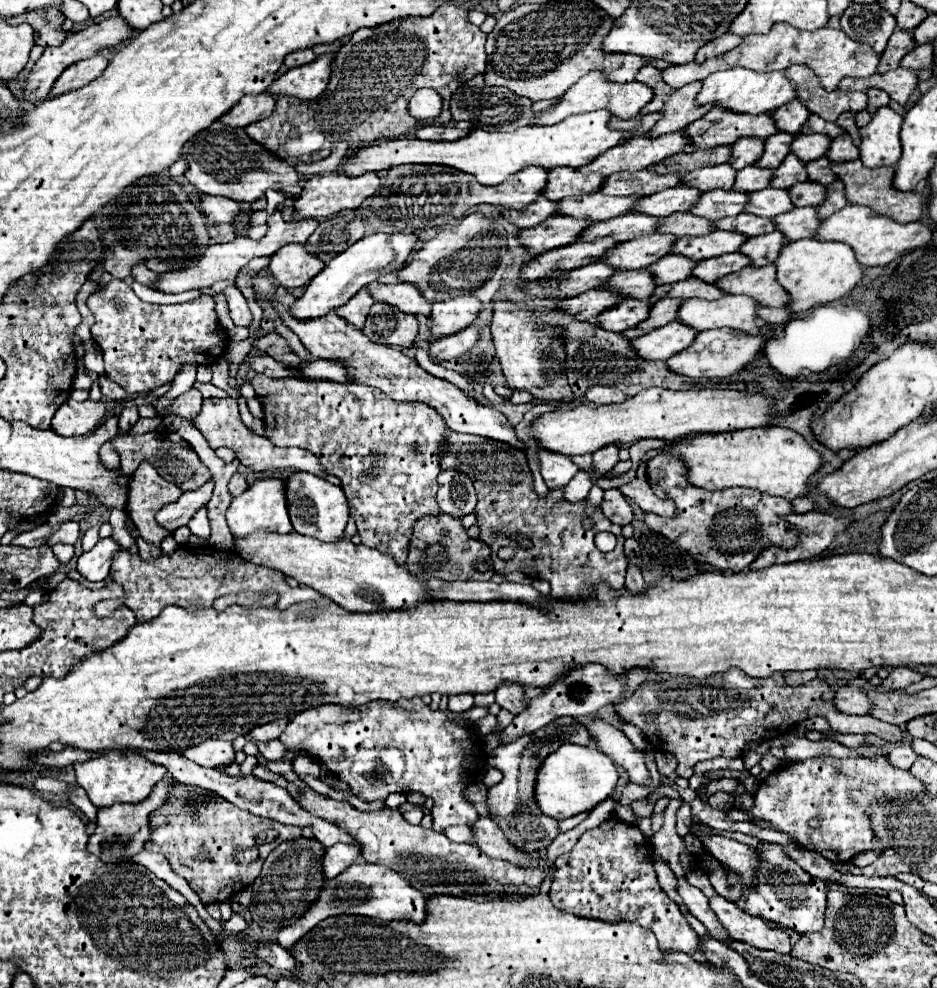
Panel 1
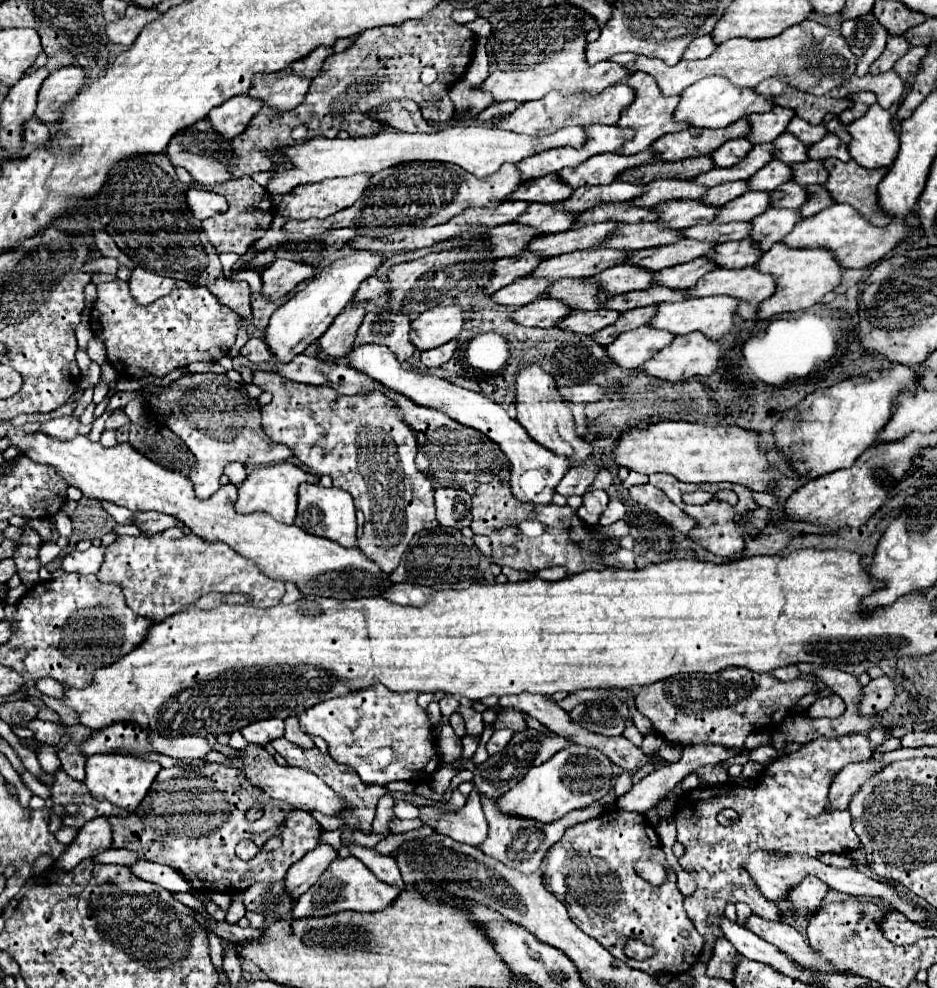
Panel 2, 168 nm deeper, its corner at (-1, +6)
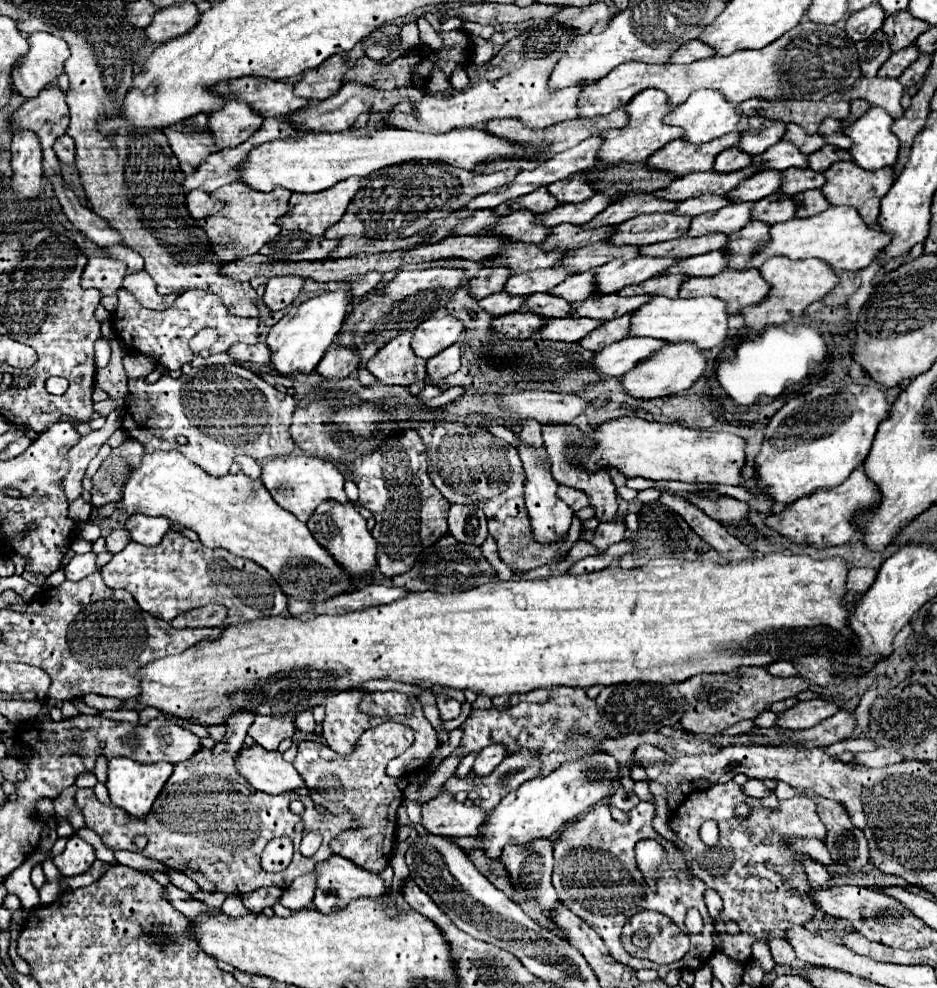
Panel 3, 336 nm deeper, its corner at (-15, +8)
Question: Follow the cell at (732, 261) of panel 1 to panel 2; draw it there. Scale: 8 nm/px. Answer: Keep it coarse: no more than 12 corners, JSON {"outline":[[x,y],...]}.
{"outline":[[695,258],[657,274],[667,288],[693,288],[719,268],[711,258]]}

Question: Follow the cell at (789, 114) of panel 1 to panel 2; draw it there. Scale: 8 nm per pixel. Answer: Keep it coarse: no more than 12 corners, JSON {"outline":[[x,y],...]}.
{"outline":[[775,106],[751,114],[753,144],[773,142],[787,130],[793,110]]}

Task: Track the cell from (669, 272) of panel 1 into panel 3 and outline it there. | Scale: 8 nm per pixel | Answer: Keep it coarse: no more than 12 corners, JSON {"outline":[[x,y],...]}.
{"outline":[[573,274],[551,288],[571,302],[595,298],[593,274]]}

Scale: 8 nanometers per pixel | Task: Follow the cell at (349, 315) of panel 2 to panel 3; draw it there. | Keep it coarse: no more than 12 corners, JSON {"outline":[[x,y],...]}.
{"outline":[[331,348],[315,372],[343,380],[357,370],[359,354]]}

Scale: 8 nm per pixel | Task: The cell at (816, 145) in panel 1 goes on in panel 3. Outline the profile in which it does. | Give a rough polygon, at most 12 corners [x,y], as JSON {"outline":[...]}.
{"outline":[[787,140],[753,156],[761,172],[775,168],[807,168],[807,156]]}

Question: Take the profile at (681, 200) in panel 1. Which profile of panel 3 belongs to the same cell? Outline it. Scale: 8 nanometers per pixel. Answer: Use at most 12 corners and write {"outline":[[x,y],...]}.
{"outline":[[559,224],[551,228],[543,248],[577,250],[607,240],[613,226],[581,230]]}

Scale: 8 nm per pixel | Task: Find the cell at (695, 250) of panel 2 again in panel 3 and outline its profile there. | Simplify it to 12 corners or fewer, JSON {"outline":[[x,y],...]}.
{"outline":[[677,258],[613,260],[593,270],[599,294],[659,276]]}

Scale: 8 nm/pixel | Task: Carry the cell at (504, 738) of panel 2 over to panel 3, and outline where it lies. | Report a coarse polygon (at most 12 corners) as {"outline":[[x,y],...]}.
{"outline":[[491,744],[475,758],[471,774],[491,774],[507,756],[505,744]]}

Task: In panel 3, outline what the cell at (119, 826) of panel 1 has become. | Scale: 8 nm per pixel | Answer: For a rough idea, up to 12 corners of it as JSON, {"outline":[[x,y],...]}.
{"outline":[[75,834],[53,862],[63,876],[91,868],[95,850]]}

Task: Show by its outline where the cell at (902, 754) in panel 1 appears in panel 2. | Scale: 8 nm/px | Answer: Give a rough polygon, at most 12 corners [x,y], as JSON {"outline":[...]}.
{"outline":[[883,752],[845,766],[829,790],[829,808],[847,808],[853,794],[887,764]]}

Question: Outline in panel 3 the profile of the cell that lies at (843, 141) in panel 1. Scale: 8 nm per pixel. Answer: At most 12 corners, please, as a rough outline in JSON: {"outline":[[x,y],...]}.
{"outline":[[823,146],[807,156],[807,168],[825,172],[833,162],[851,160],[847,150]]}

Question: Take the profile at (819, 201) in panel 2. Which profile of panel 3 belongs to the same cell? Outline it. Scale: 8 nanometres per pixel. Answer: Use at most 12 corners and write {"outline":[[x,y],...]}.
{"outline":[[819,190],[797,194],[799,218],[819,214],[831,206]]}

